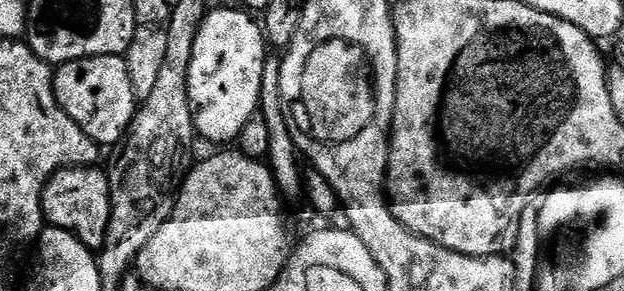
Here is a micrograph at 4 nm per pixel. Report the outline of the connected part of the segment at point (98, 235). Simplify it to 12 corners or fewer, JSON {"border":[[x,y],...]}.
{"border":[[61,168],[44,187],[44,218],[99,250],[112,180]]}

